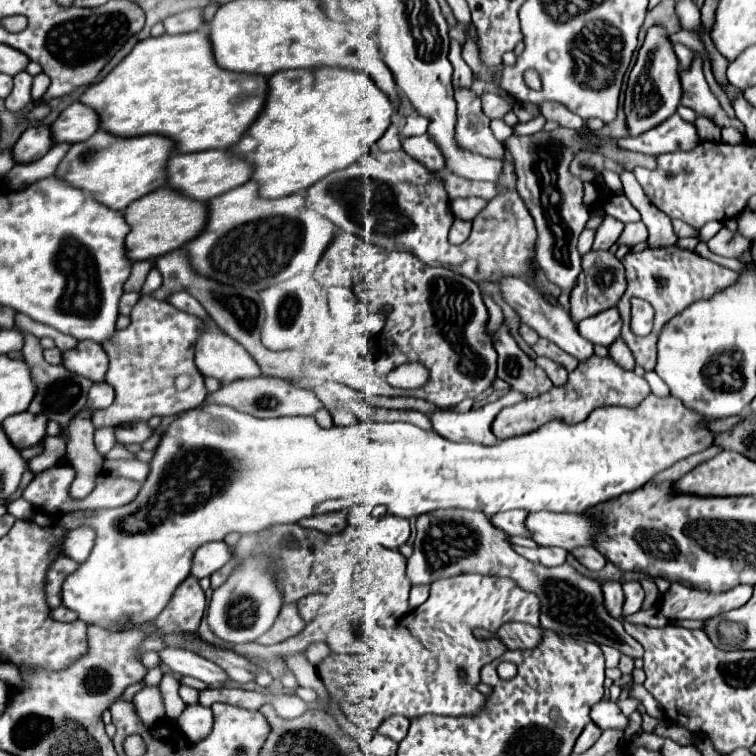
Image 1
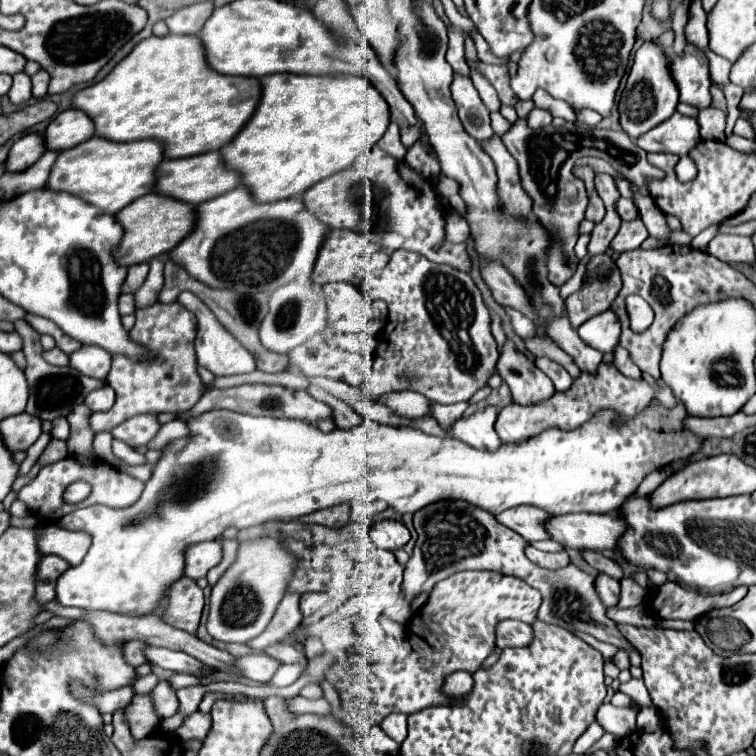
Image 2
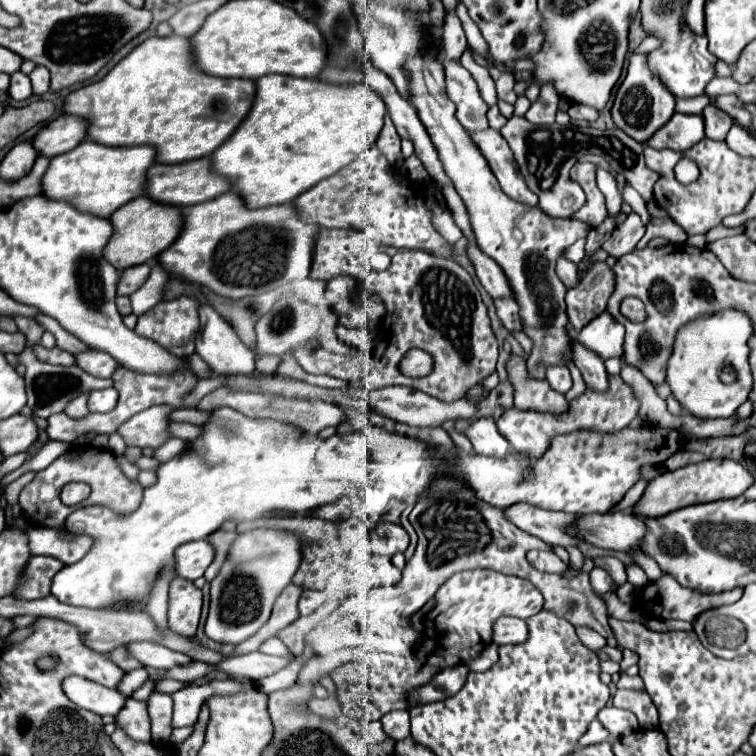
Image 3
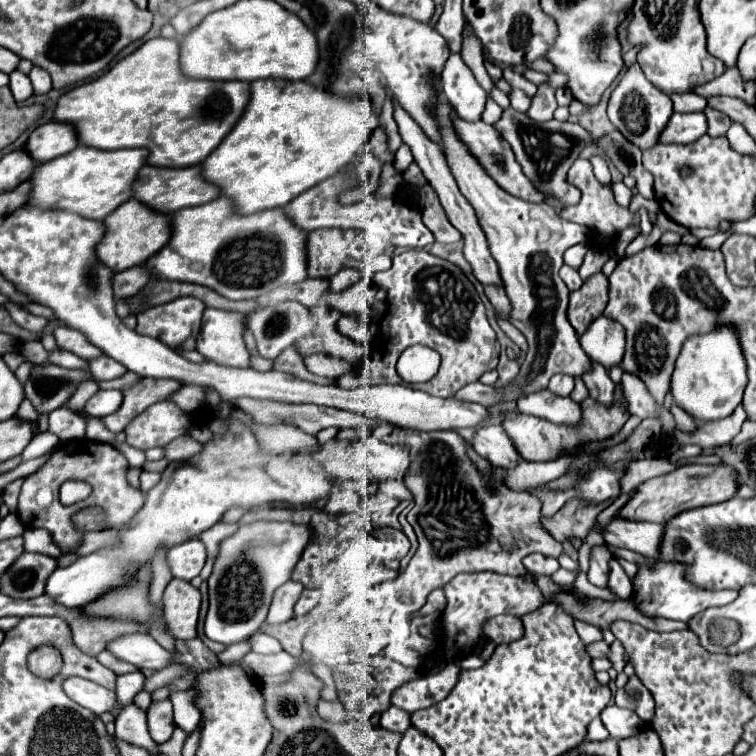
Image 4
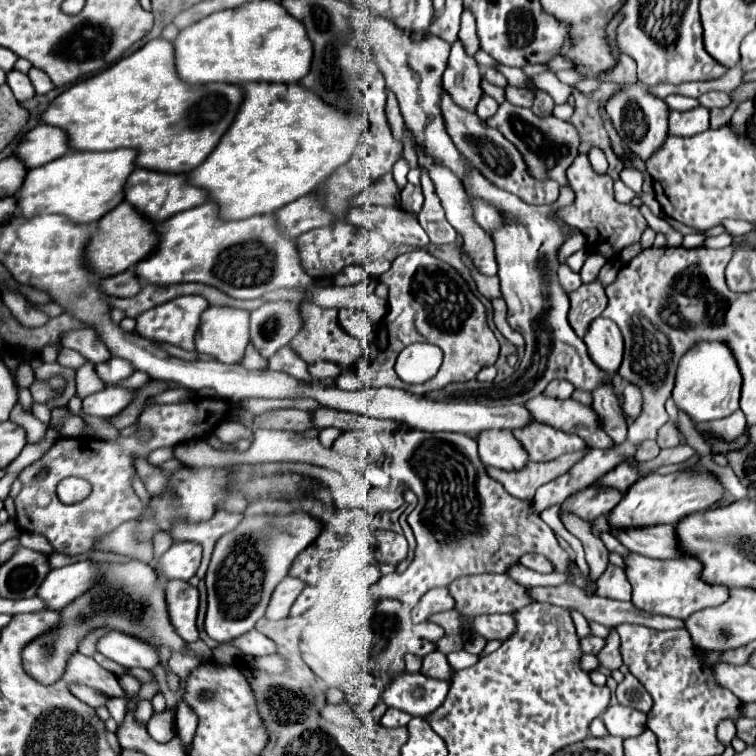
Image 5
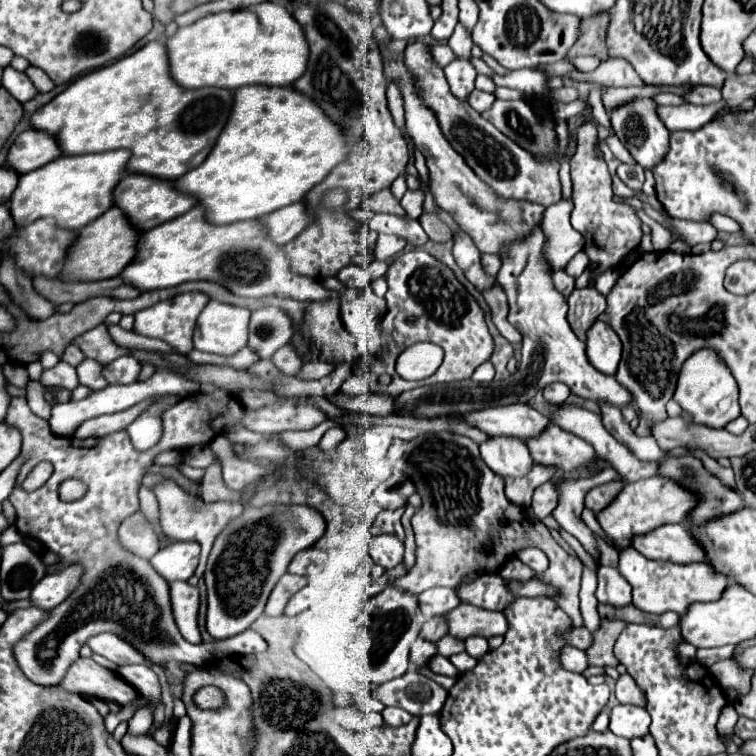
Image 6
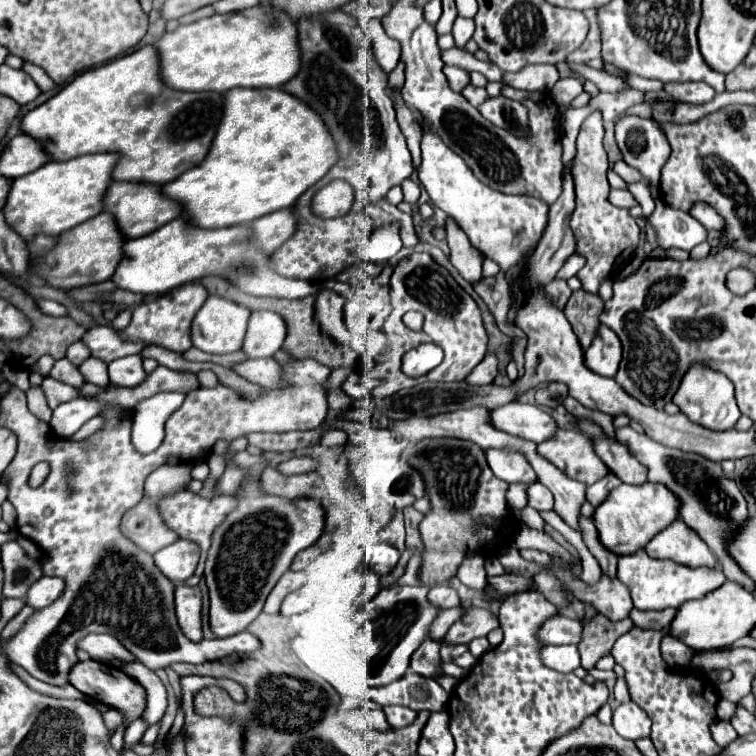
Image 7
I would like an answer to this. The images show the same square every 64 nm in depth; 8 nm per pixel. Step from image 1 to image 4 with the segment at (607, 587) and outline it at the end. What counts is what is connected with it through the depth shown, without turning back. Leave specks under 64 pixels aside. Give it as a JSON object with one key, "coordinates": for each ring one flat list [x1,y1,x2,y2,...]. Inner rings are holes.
{"coordinates":[[592,546,590,550,590,568,588,568,588,580,594,586,604,588,608,580,608,560,612,558,610,550,606,546]]}

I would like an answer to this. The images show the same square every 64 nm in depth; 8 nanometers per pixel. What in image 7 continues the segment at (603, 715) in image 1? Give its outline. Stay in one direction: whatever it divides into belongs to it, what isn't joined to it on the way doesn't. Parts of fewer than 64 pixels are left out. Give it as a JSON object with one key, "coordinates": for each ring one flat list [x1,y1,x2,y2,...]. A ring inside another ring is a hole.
{"coordinates":[[632,702,620,704,614,710,612,726,626,740,640,740,640,738,650,736,650,718,648,718,648,714,638,704,632,704]]}

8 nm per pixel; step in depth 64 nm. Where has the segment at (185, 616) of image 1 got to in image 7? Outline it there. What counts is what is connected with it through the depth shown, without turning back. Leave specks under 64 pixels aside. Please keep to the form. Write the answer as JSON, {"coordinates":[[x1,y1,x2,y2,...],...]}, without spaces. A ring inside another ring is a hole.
{"coordinates":[[176,586,176,616,182,632,192,640,202,640,202,594,200,588,194,586]]}

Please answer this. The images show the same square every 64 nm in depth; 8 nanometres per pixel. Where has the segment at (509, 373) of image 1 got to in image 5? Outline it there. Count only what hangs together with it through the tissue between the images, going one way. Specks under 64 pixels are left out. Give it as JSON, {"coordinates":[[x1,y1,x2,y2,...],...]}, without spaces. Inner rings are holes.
{"coordinates":[[544,394,526,402,526,408,536,416,538,422,560,428,564,432,578,434,590,448,610,450,614,448,614,440,606,436,600,426,600,420,592,408,582,406,580,402,568,400,552,400]]}

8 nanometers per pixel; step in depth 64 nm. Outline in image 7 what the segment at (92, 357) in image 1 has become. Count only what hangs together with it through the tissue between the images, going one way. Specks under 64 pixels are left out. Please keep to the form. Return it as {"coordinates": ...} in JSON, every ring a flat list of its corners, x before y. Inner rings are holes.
{"coordinates":[[140,354,112,360,108,364,108,374,110,374,110,382,112,384,126,386,126,388,140,386,146,380,146,376,148,376,144,372,143,358]]}

